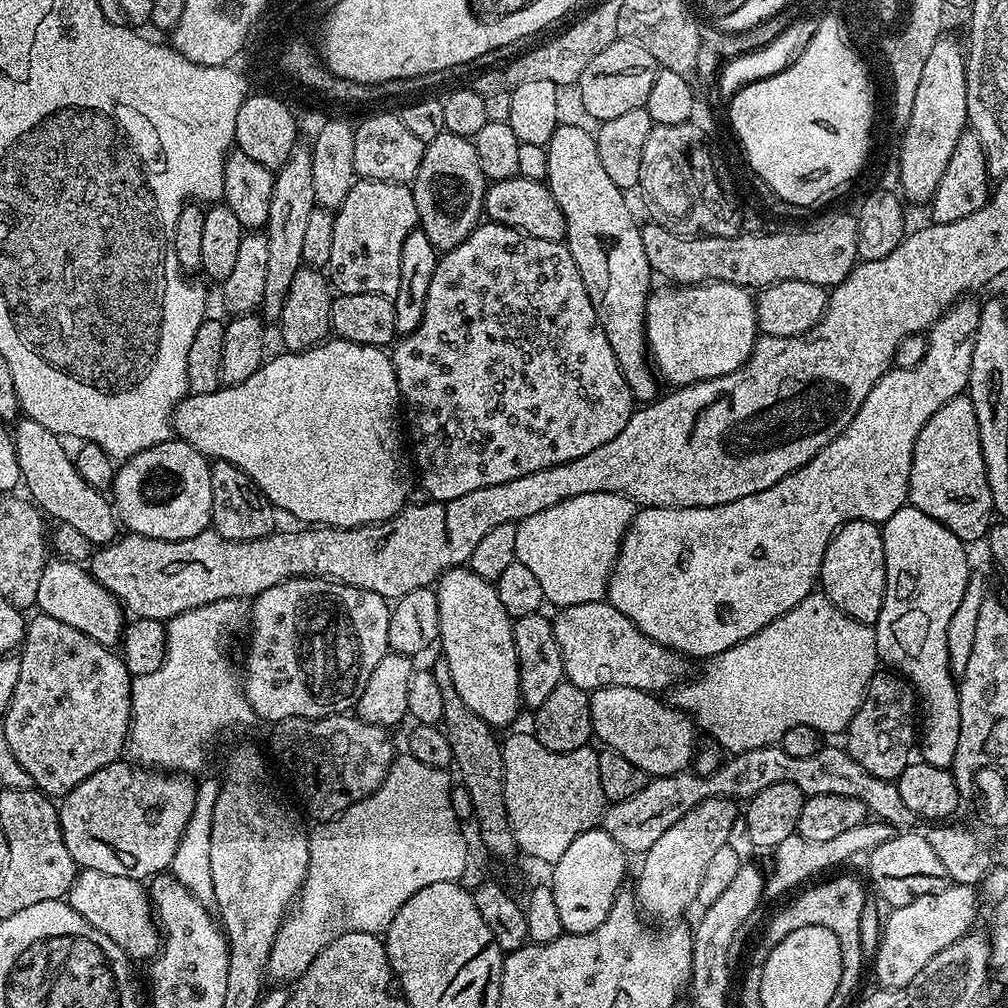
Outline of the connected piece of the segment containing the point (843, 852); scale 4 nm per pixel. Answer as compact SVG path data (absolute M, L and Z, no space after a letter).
M869 818L864 823L837 834L835 838L829 838L827 842L806 842L806 838L797 835L785 838L783 842L778 842L778 846L771 853L772 873L769 871L766 876L765 897L780 896L788 891L791 893L824 874L819 872L824 872L827 868L836 868L839 864L854 859L855 856L863 857L878 846L882 846L882 842L890 842L892 835L894 829L891 824L886 823L885 820Z

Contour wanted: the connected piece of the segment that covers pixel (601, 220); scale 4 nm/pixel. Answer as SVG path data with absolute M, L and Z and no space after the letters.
M561 122L546 147L546 183L568 223L566 243L578 266L578 274L582 274L586 294L590 294L590 306L598 314L598 322L610 342L610 350L614 350L614 358L618 358L633 397L640 402L651 402L658 396L658 376L650 363L648 339L644 336L644 311L654 273L650 262L646 262L640 224L624 201L625 193L610 182L602 167L596 137L591 131L587 132L580 124Z

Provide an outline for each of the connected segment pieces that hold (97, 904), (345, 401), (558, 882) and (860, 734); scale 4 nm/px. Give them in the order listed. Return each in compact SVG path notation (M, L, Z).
M80 868L66 899L69 906L78 910L78 914L82 914L82 918L86 918L86 922L90 922L96 930L102 930L102 934L106 934L106 938L110 938L110 942L114 942L114 946L118 946L133 961L151 961L161 951L160 925L154 915L147 887L141 881L134 878L122 878L119 874L102 874L102 870Z
M329 338L324 343L317 344L315 348L308 348L304 352L284 350L281 353L281 356L276 356L273 360L272 357L265 359L263 366L254 374L250 374L250 378L246 378L246 382L221 386L217 392L210 394L185 396L172 411L172 427L175 435L213 461L225 460L238 466L238 470L242 470L256 483L257 490L272 503L273 508L281 513L289 512L294 519L304 520L300 522L305 525L361 528L367 524L381 524L382 521L397 516L400 509L409 503L408 491L412 488L412 480L414 484L414 468L406 455L405 441L404 444L400 441L400 432L402 436L402 397L391 355L384 348L362 346L339 338Z
M595 826L574 838L562 858L550 868L554 902L558 906L565 933L586 934L606 922L610 906L614 906L617 894L625 887L628 860L629 853L618 846L618 842L614 842L614 838L610 838L603 827Z
M877 670L870 678L868 688L864 692L864 701L858 706L854 718L848 724L846 729L846 751L862 770L868 770L874 774L874 778L891 780L893 782L900 779L902 770L913 759L914 745L918 740L918 697L916 689L904 679L903 676L891 670Z

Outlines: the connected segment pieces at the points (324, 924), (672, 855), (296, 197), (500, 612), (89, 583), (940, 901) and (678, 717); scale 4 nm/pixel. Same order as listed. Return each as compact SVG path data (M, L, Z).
M407 754L397 755L393 759L391 766L388 767L386 778L376 787L375 792L365 798L354 802L340 816L334 820L326 820L315 825L308 833L308 845L310 846L310 862L308 863L308 877L304 879L304 887L301 888L298 897L300 908L293 907L285 915L284 923L280 925L278 934L274 938L274 946L270 950L268 959L267 979L272 982L295 982L299 980L301 974L314 962L314 958L326 946L330 946L333 936L341 932L374 932L383 933L390 926L394 914L411 896L418 894L422 886L434 886L434 882L457 882L465 878L464 871L468 868L468 840L464 837L461 821L456 819L452 809L452 785L453 781L448 780L449 773L442 768L431 768L422 762L418 762L413 756Z
M711 796L708 800L703 800L694 806L694 810L688 810L686 814L682 814L682 818L678 818L678 822L674 822L674 826L670 826L670 830L665 830L664 833L658 837L658 842L654 842L654 846L650 846L650 850L646 850L642 853L642 859L644 860L640 864L640 873L636 876L636 888L634 887L634 895L636 898L637 905L640 910L648 917L648 915L653 916L656 922L676 922L680 915L687 910L688 907L693 907L696 904L696 899L698 898L698 889L702 883L702 877L706 871L706 865L712 861L712 857L717 850L722 850L722 846L726 846L733 839L732 831L738 828L738 808L736 812L736 807L738 807L737 801L732 798L725 798L723 796Z
M297 146L292 149L288 160L281 168L275 169L274 194L270 200L270 218L266 225L268 238L266 265L266 294L262 305L262 316L265 321L279 321L290 282L294 274L304 264L302 258L302 241L304 231L310 222L310 214L318 206L314 198L314 174L310 174L312 153L307 147Z
M461 566L451 568L450 571L444 573L435 585L436 597L438 598L438 622L440 623L439 647L444 647L442 659L450 666L450 678L454 678L454 690L458 690L458 698L462 698L462 702L466 702L466 706L470 706L470 710L474 710L474 714L478 714L478 718L482 718L493 730L501 730L507 724L512 724L516 720L516 715L522 712L522 701L520 699L520 679L518 678L518 658L516 657L516 647L514 646L514 634L512 633L513 617L508 615L506 606L502 606L496 593L496 586L493 581L486 578L478 578L478 574L474 574L471 568Z
M59 558L49 559L42 570L42 579L38 581L35 607L43 615L73 626L102 645L114 648L121 643L126 624L123 604L92 577L84 564Z
M949 883L946 890L938 890L938 894L922 894L922 898L914 898L914 902L906 902L906 906L891 909L884 920L884 933L880 936L880 949L876 952L876 980L881 989L905 988L914 982L914 974L922 971L922 966L934 958L934 954L942 954L946 946L950 946L958 938L967 935L973 929L976 920L976 891L971 884Z
M606 686L596 688L588 698L588 709L590 710L590 728L596 731L598 739L604 743L605 749L622 754L626 762L634 762L649 777L674 776L678 772L685 771L693 763L698 751L696 735L698 729L692 719L679 708L672 707L671 703L664 704L659 695L634 690L630 686Z

